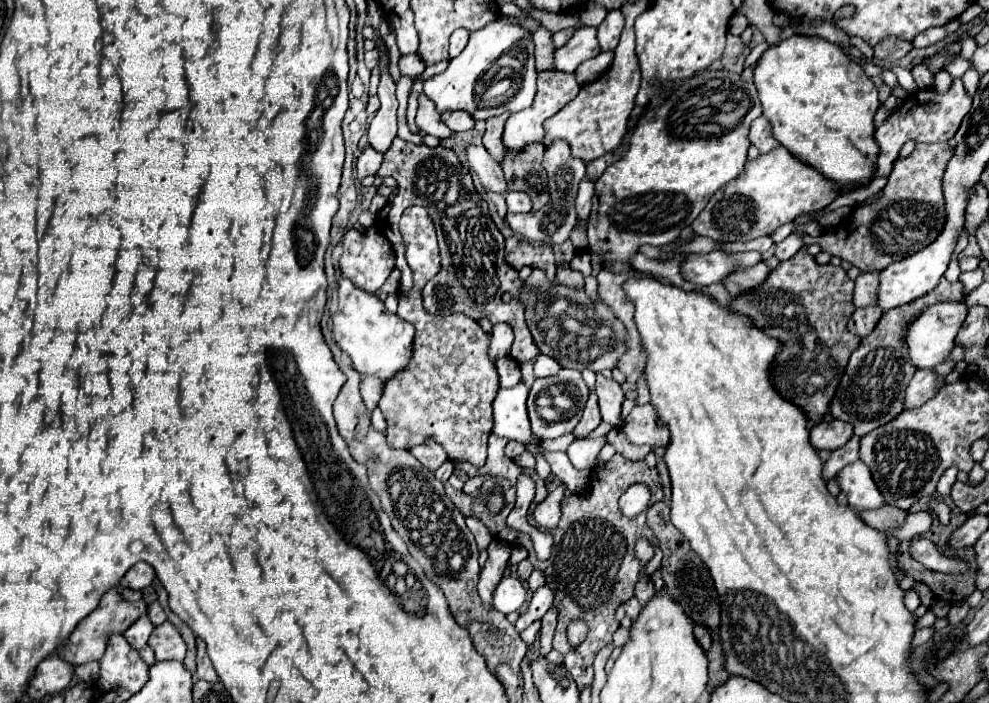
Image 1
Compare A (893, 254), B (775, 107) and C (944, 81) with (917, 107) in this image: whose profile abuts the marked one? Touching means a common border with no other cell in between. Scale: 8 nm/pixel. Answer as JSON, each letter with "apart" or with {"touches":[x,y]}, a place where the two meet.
{"A":{"touches":[931,142]},"B":{"touches":[879,151]},"C":{"touches":[945,91]}}

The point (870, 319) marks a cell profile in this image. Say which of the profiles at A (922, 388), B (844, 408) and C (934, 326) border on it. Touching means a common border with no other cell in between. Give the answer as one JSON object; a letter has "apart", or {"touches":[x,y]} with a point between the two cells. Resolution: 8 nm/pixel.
{"A":"apart","B":{"touches":[874,326]},"C":"apart"}

